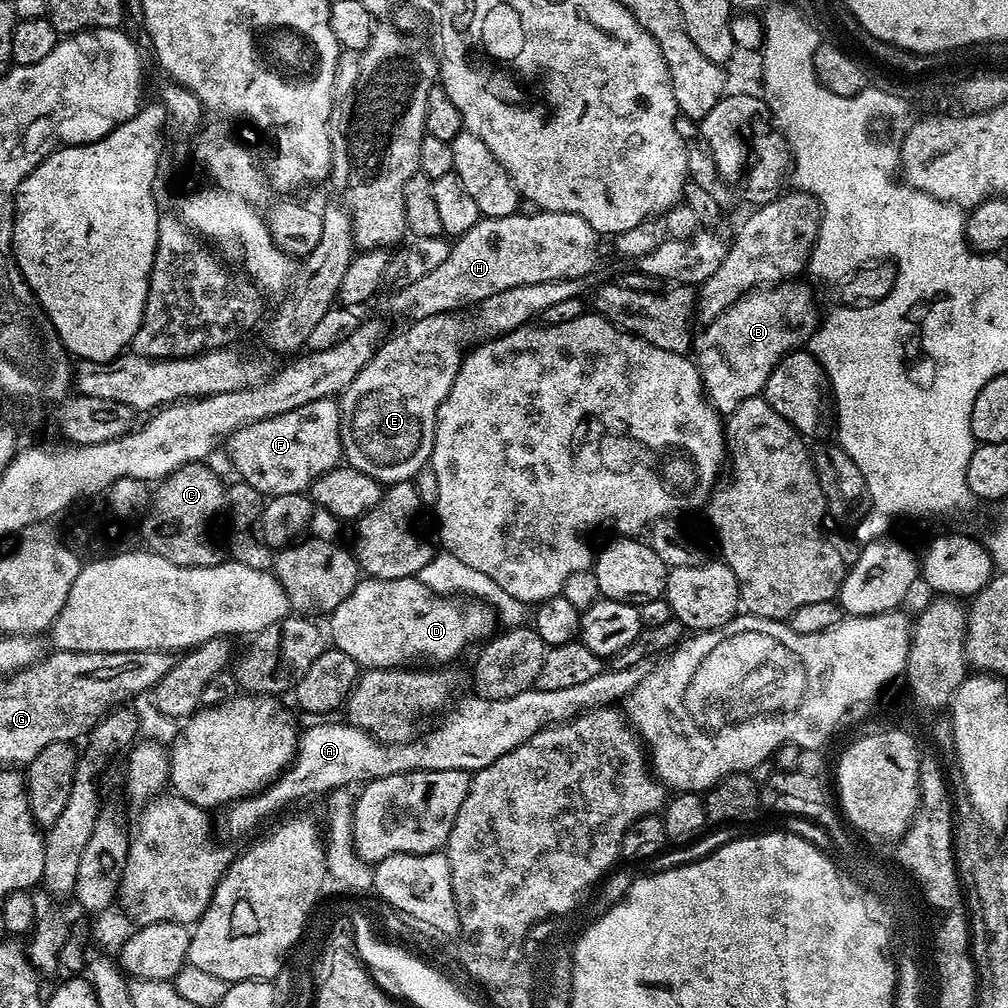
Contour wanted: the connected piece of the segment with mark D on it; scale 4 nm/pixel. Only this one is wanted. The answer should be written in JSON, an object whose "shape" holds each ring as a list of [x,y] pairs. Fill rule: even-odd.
{"shape":[[[419,578],[361,579],[353,592],[331,612],[331,620],[331,643],[365,669],[398,668],[419,661],[416,660],[419,656],[424,659],[421,661],[444,666],[463,648],[487,641],[498,628],[496,610],[484,600],[440,596],[422,586]]]}

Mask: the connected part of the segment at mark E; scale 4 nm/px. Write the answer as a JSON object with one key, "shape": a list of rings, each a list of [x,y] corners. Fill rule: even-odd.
{"shape":[[[587,272],[586,275],[579,276],[574,279],[560,279],[554,282],[530,283],[529,285],[510,287],[509,290],[498,291],[497,294],[492,294],[490,298],[486,298],[478,305],[470,306],[466,309],[460,309],[457,312],[443,312],[442,314],[434,314],[428,316],[417,317],[404,332],[388,339],[385,339],[380,347],[378,347],[375,355],[372,356],[370,362],[366,364],[355,376],[354,382],[350,384],[341,393],[338,403],[340,406],[340,441],[343,443],[343,457],[347,465],[364,474],[368,474],[370,478],[374,478],[382,486],[391,486],[400,481],[412,480],[415,475],[431,461],[434,434],[436,433],[437,412],[441,408],[442,402],[446,398],[446,394],[450,392],[451,386],[454,384],[454,379],[457,378],[458,370],[461,368],[461,362],[464,357],[464,351],[467,348],[475,347],[478,343],[483,343],[486,340],[495,339],[498,336],[504,336],[506,333],[529,325],[532,318],[541,317],[543,312],[555,305],[555,303],[581,299],[594,289],[598,288],[594,280],[592,280],[592,272]]]}

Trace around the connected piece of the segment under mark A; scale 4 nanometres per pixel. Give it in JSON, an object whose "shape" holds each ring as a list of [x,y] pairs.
{"shape":[[[640,668],[630,670],[607,670],[594,674],[594,678],[582,682],[579,686],[569,686],[567,690],[542,690],[535,686],[526,689],[522,694],[514,694],[514,698],[502,698],[501,700],[486,700],[482,696],[469,694],[465,700],[457,699],[452,707],[443,713],[441,722],[437,728],[432,728],[428,733],[417,735],[404,744],[385,744],[383,740],[377,740],[369,732],[363,732],[347,722],[341,724],[312,724],[308,729],[301,731],[296,745],[296,757],[291,764],[284,769],[262,791],[253,796],[245,796],[224,809],[222,824],[225,830],[232,836],[242,836],[252,831],[264,818],[278,812],[282,807],[292,804],[295,800],[304,800],[307,796],[327,794],[336,788],[360,786],[370,780],[386,778],[399,772],[433,772],[434,770],[462,770],[466,773],[474,773],[480,768],[490,766],[502,758],[502,754],[510,754],[522,742],[534,738],[544,728],[551,724],[560,724],[564,720],[573,720],[581,712],[588,712],[592,708],[605,708],[623,701],[624,697],[638,686],[642,672]]]}

